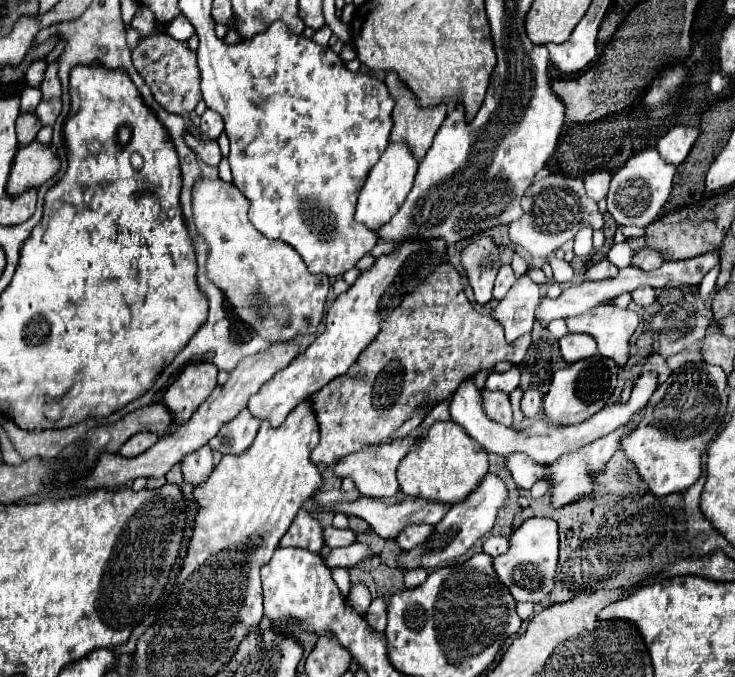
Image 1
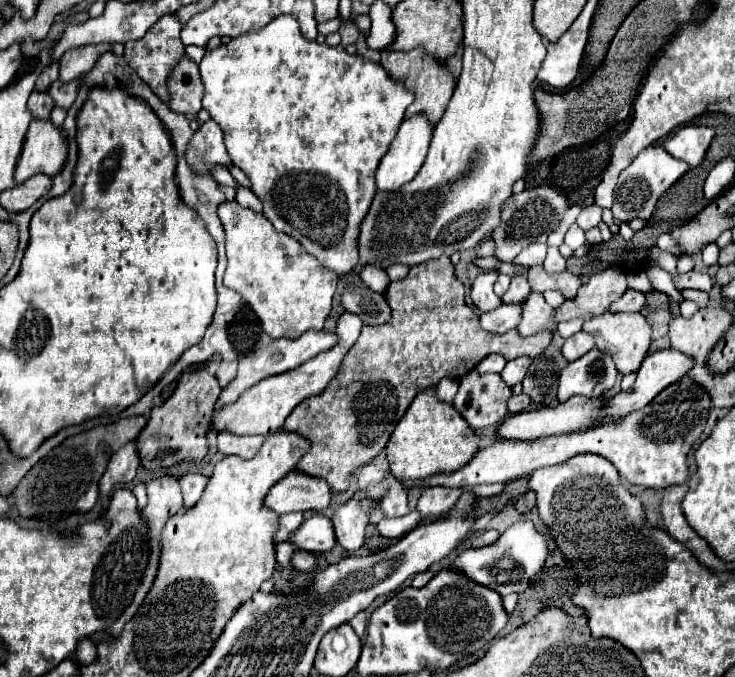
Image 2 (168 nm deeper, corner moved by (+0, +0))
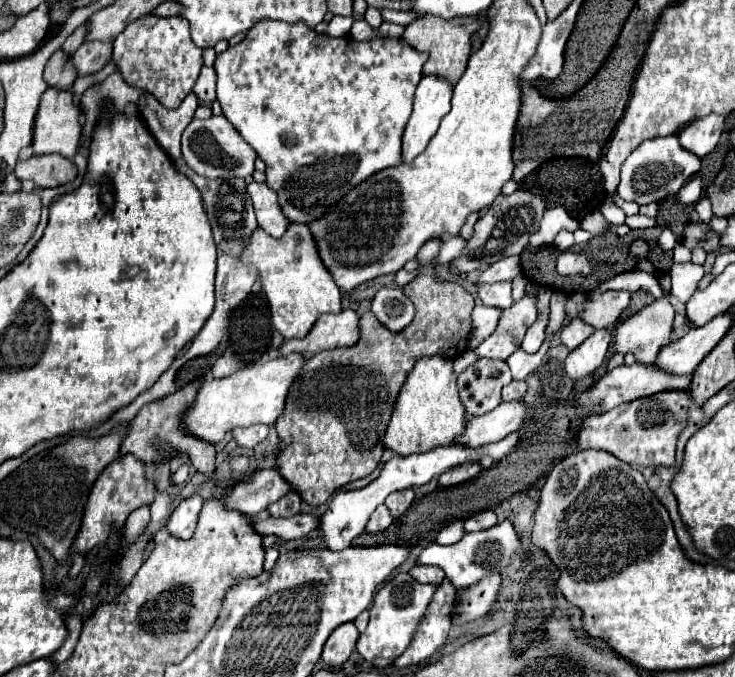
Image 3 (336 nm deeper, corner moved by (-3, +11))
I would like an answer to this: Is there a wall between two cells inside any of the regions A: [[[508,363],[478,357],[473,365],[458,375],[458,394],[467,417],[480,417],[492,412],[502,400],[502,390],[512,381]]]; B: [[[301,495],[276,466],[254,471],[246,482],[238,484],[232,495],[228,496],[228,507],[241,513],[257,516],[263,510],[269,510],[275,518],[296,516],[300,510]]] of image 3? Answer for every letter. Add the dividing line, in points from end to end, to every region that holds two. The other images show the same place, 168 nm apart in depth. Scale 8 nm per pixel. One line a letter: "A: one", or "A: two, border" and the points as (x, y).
A: one
B: two, border (293, 491), (287, 493), (267, 508)

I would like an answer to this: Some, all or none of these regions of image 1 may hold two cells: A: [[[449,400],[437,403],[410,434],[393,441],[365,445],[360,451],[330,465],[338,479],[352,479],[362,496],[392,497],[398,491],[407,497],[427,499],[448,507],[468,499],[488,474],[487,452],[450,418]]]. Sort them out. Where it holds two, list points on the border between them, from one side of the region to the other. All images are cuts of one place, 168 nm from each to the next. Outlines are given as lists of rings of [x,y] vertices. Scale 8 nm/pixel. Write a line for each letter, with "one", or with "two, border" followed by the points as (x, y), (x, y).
A: two, border (451, 420), (438, 421), (397, 464), (396, 477), (400, 490)

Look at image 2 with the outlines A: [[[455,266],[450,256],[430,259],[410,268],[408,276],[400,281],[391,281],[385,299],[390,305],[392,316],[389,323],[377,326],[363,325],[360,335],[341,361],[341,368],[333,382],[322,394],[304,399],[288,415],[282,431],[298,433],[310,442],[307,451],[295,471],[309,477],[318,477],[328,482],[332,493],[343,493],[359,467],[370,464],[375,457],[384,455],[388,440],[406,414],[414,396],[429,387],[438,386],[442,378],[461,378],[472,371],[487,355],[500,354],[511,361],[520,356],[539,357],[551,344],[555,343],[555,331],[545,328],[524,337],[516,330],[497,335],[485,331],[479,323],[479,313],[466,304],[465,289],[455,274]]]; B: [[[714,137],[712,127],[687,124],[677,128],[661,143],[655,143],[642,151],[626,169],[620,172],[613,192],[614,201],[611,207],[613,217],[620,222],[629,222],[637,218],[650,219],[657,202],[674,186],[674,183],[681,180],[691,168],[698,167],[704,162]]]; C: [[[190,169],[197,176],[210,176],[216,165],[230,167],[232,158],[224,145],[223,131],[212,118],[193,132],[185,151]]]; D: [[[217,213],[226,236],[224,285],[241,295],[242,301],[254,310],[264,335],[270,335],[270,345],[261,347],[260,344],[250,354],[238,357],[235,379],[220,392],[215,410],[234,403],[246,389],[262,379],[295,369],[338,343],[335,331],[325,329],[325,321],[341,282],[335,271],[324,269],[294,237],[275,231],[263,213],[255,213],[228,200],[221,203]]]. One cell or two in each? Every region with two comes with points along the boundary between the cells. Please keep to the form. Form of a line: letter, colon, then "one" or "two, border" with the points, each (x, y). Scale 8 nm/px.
A: one
B: two, border (661, 142), (673, 156), (685, 161), (690, 168)
C: one
D: two, border (324, 329), (306, 330), (296, 338), (280, 337), (270, 340)

